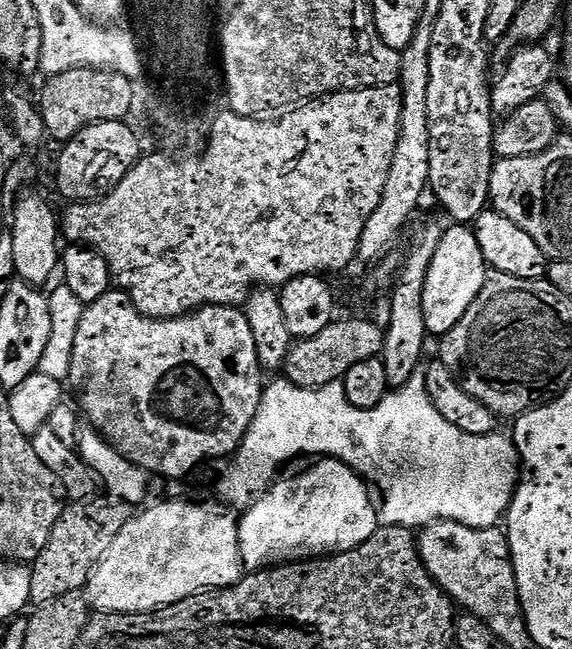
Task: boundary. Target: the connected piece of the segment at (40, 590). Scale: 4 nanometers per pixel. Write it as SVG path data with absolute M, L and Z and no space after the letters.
M100 494L95 498L77 499L64 513L61 511L55 517L46 546L30 564L33 605L54 602L54 598L62 598L62 594L81 591L102 554L110 550L110 542L118 538L118 530L122 530L122 526L130 519L130 508L119 498L104 496Z

